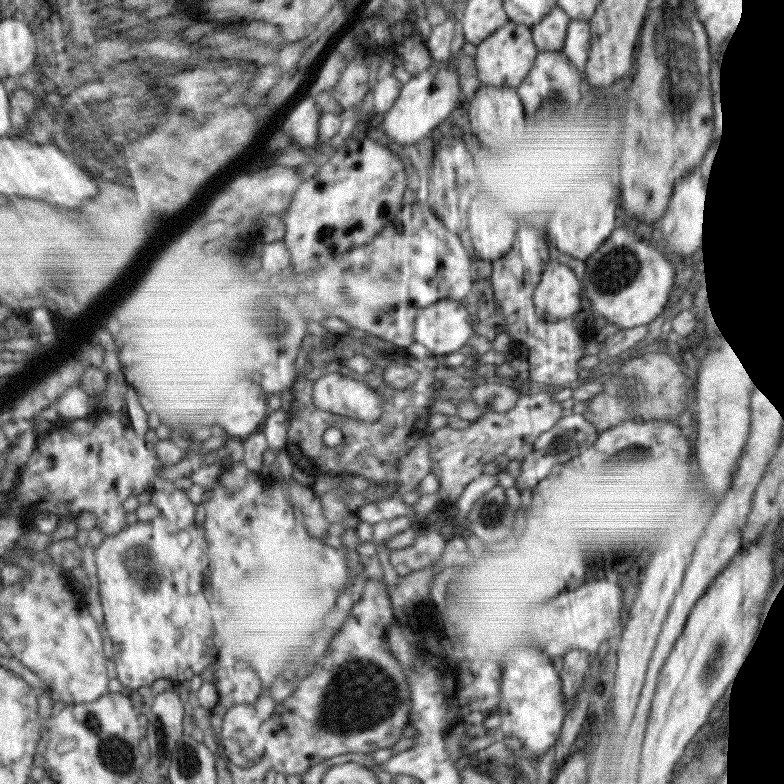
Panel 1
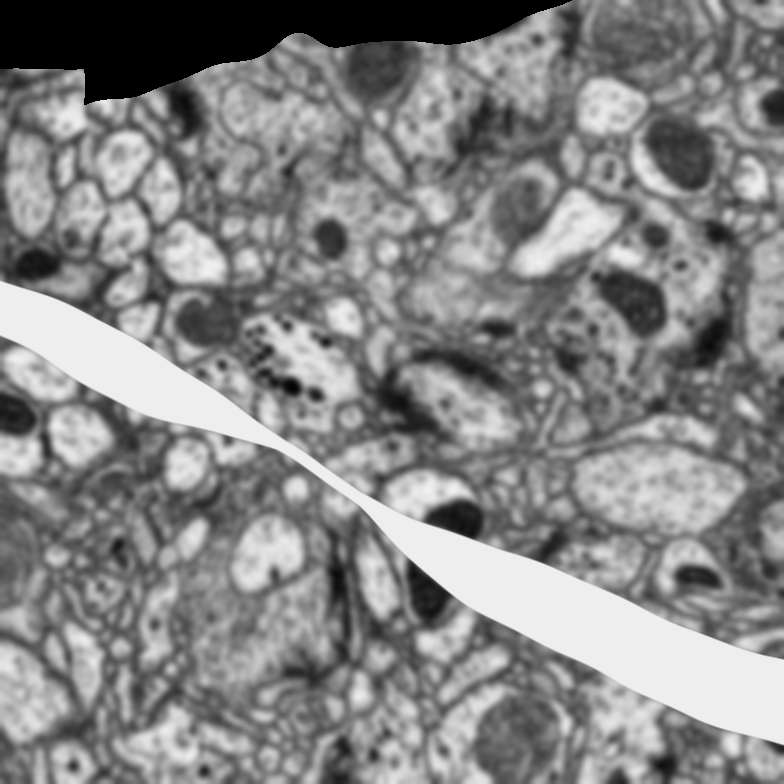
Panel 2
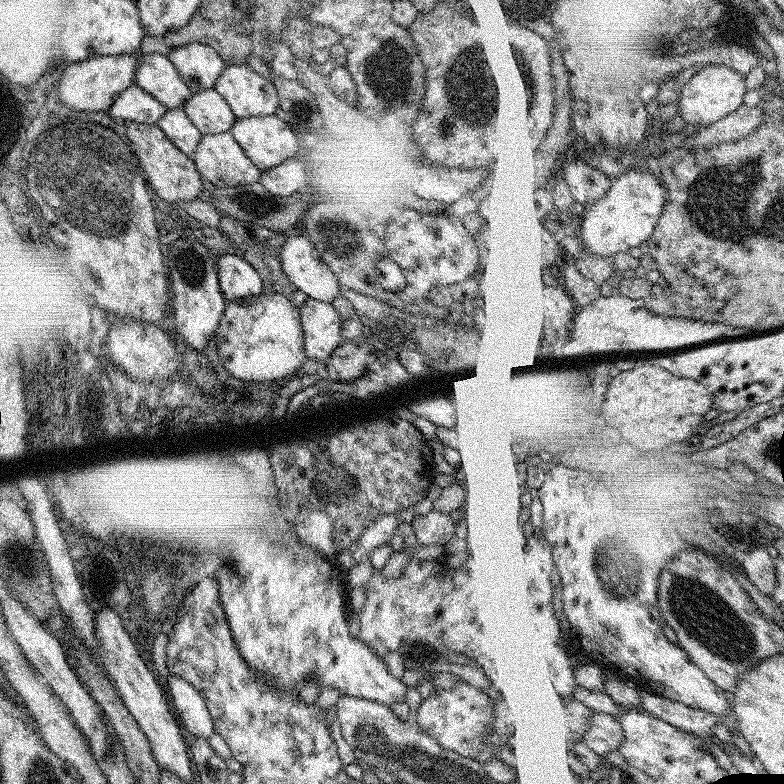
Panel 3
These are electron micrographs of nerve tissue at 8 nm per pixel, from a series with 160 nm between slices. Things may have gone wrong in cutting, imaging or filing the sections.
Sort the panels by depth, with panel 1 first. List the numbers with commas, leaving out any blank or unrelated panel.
1, 2, 3

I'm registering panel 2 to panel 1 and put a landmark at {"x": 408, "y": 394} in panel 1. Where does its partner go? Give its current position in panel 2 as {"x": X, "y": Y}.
{"x": 218, "y": 546}

